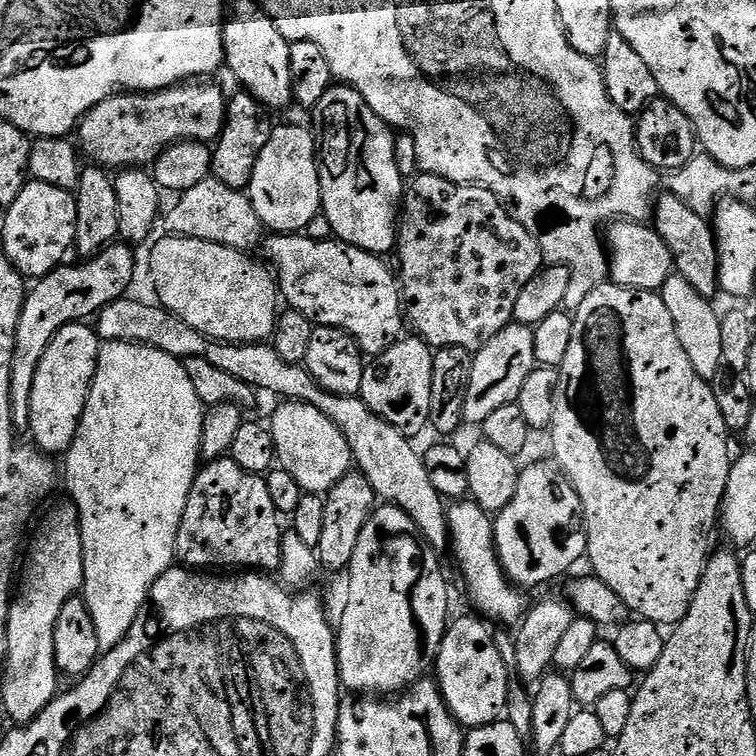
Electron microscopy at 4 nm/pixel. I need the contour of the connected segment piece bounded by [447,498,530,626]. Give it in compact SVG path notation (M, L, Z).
M470 498L455 501L447 509L447 514L450 544L453 549L456 547L456 556L468 575L468 584L472 587L472 604L477 608L473 609L489 621L497 620L500 626L519 625L530 607L530 600L508 579L500 564L500 556L496 553L496 526L493 517Z

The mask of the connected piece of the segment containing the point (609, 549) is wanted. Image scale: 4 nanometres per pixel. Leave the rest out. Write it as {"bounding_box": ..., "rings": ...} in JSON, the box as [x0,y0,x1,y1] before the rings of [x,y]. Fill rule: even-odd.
{"bounding_box":[550,282,734,626],"rings":[[[611,282],[594,289],[590,298],[586,298],[586,302],[574,310],[574,338],[570,340],[570,350],[566,350],[566,358],[560,363],[559,369],[560,385],[554,406],[554,422],[550,429],[554,438],[552,454],[584,507],[584,526],[588,537],[587,563],[592,563],[594,575],[618,594],[625,609],[630,608],[641,619],[661,626],[675,626],[689,612],[693,594],[701,582],[712,550],[710,542],[719,523],[720,506],[724,501],[726,482],[730,478],[734,459],[733,453],[728,453],[730,433],[722,418],[722,410],[718,410],[712,385],[701,378],[690,358],[686,358],[686,350],[682,350],[682,342],[678,342],[678,330],[674,330],[674,318],[670,318],[670,310],[666,310],[666,302],[662,302],[660,295],[630,290]]]}

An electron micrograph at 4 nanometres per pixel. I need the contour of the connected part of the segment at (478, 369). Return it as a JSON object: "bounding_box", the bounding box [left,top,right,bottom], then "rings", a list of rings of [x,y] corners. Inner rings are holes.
{"bounding_box":[464,323,537,425],"rings":[[[511,323],[500,331],[486,346],[474,355],[474,370],[470,374],[470,390],[466,390],[464,403],[464,423],[483,425],[494,410],[507,404],[515,404],[526,378],[537,367],[534,354],[534,331],[529,325]]]}

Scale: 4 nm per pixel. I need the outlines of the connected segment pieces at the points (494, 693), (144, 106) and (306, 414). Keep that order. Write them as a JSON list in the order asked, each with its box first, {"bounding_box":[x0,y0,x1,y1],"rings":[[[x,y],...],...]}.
[{"bounding_box":[434,615,510,729],"rings":[[[471,615],[460,616],[457,620],[455,617],[449,623],[434,661],[434,679],[440,685],[442,698],[457,724],[465,729],[492,724],[505,715],[510,683],[510,669],[504,664],[502,654],[498,652],[498,646],[495,645],[493,629],[488,629],[489,625],[479,615]]]},{"bounding_box":[78,82,228,170],"rings":[[[192,82],[162,92],[125,92],[112,96],[84,115],[78,125],[78,144],[83,155],[105,170],[144,168],[155,164],[171,144],[180,140],[215,142],[224,129],[228,105],[226,92],[212,83],[216,82]]]},{"bounding_box":[270,400,354,494],"rings":[[[289,400],[280,402],[276,413],[272,416],[270,427],[274,446],[276,447],[276,464],[291,474],[294,482],[298,482],[301,493],[326,494],[330,491],[346,473],[353,471],[354,461],[352,451],[342,438],[342,430],[309,404],[303,404],[301,400]]]}]

